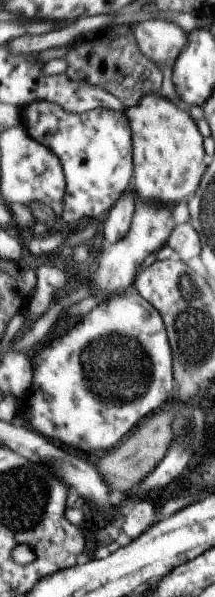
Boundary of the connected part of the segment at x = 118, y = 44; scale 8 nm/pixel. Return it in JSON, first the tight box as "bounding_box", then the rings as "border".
{"bounding_box":[62,25,163,109],"border":[[[114,25],[98,33],[76,37],[62,47],[67,48],[67,54],[62,57],[67,63],[66,73],[72,80],[88,82],[112,92],[125,105],[126,109],[136,105],[146,94],[160,94],[163,88],[163,69],[144,52],[141,51],[135,33],[134,25]]]}

